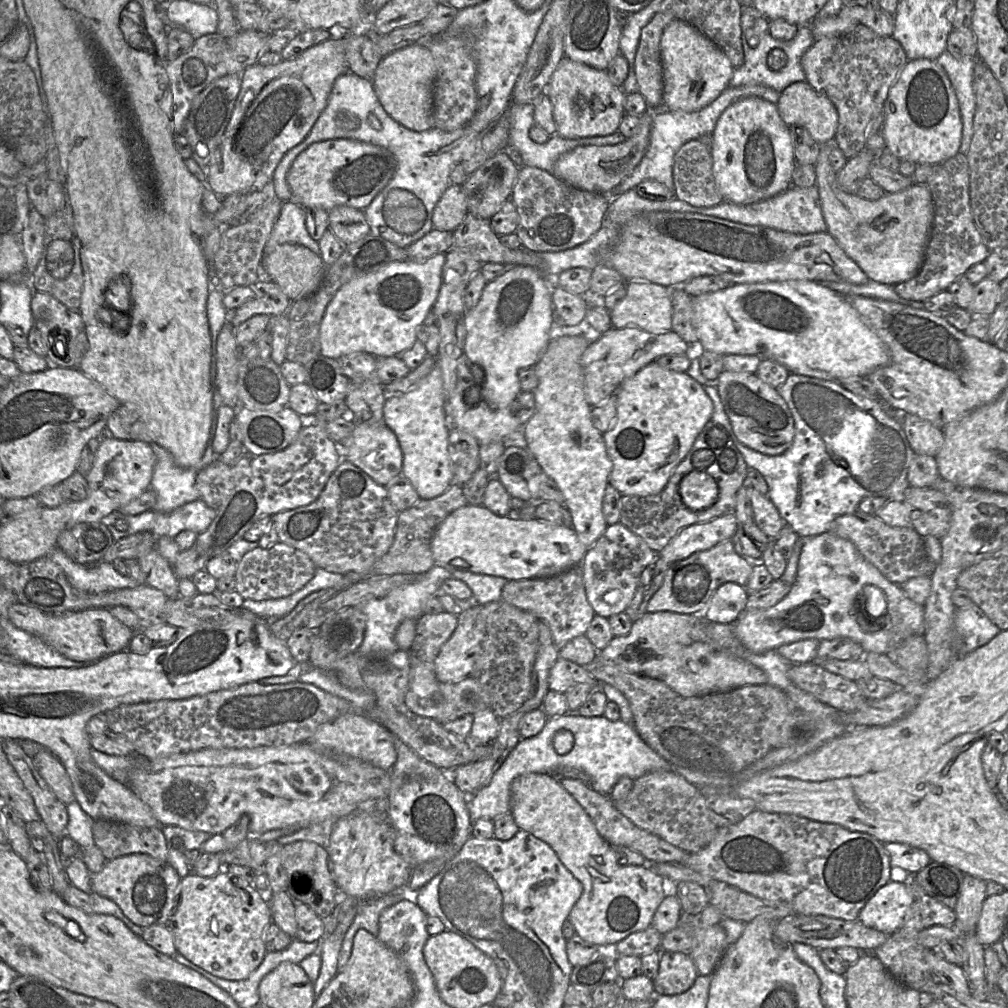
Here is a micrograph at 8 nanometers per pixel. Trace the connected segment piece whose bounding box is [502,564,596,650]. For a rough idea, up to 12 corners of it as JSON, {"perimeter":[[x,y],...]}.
{"perimeter":[[581,564],[508,580],[502,600],[544,621],[558,650],[596,615]]}

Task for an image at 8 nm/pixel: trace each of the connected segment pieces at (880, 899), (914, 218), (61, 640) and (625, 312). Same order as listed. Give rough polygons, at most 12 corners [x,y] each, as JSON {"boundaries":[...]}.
{"boundaries":[[[889,881],[858,919],[892,935],[911,904],[909,887]],[[815,164],[827,232],[870,280],[895,286],[923,264],[928,186],[877,201]],[[15,603],[14,626],[83,663],[135,634],[105,608],[47,614]],[[626,281],[613,327],[672,330],[671,289]]]}

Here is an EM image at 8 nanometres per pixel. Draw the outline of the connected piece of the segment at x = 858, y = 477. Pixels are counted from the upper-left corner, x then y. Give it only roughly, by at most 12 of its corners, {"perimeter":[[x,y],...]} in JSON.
{"perimeter":[[790,373],[794,440],[729,433],[808,539],[866,497],[904,500],[902,420],[837,381]]}

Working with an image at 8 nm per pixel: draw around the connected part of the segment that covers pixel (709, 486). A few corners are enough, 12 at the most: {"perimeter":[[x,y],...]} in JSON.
{"perimeter":[[692,471],[679,493],[692,511],[717,501],[719,487],[711,475]]}

